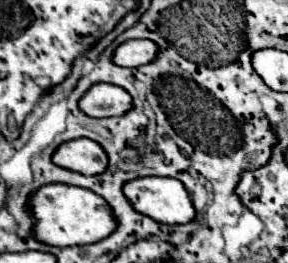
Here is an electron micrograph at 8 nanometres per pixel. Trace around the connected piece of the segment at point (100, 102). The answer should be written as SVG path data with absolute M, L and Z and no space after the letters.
M99 82L81 96L79 108L91 118L121 116L121 112L131 108L131 96L121 86Z

